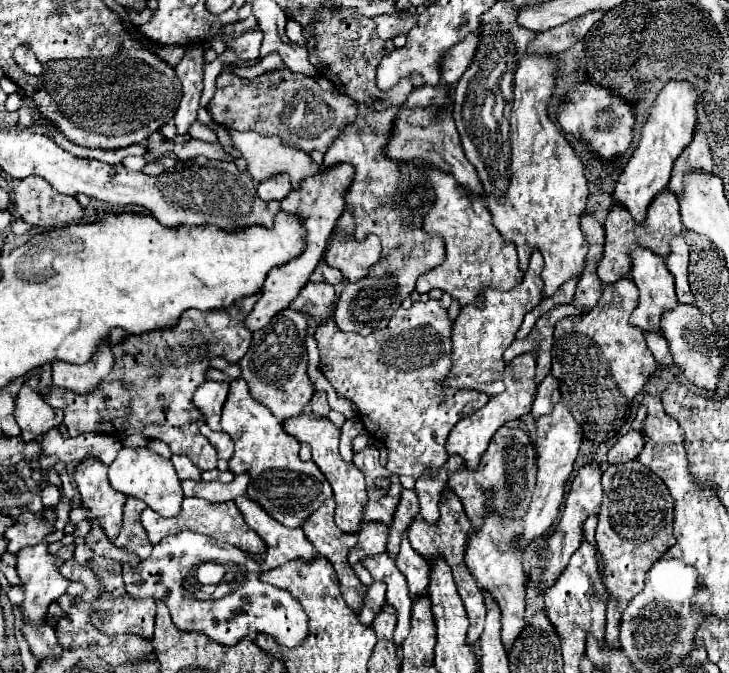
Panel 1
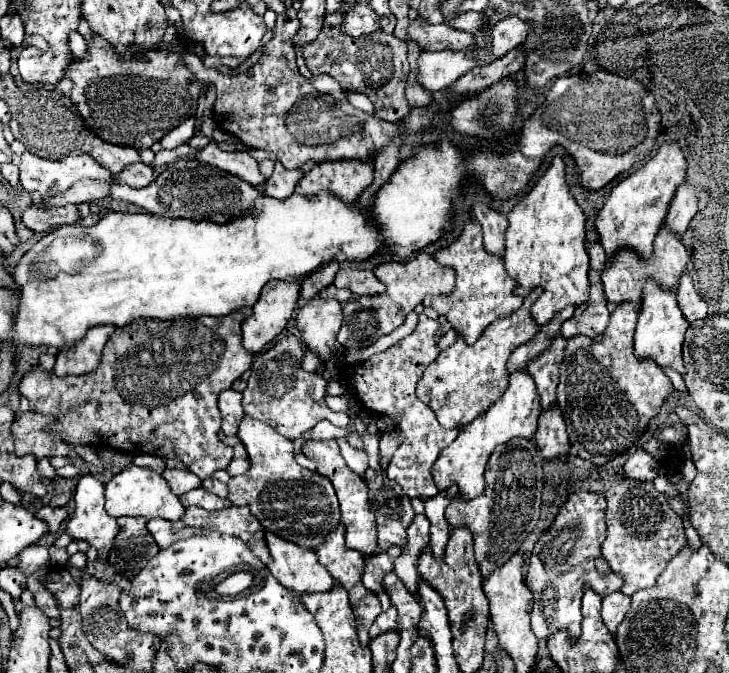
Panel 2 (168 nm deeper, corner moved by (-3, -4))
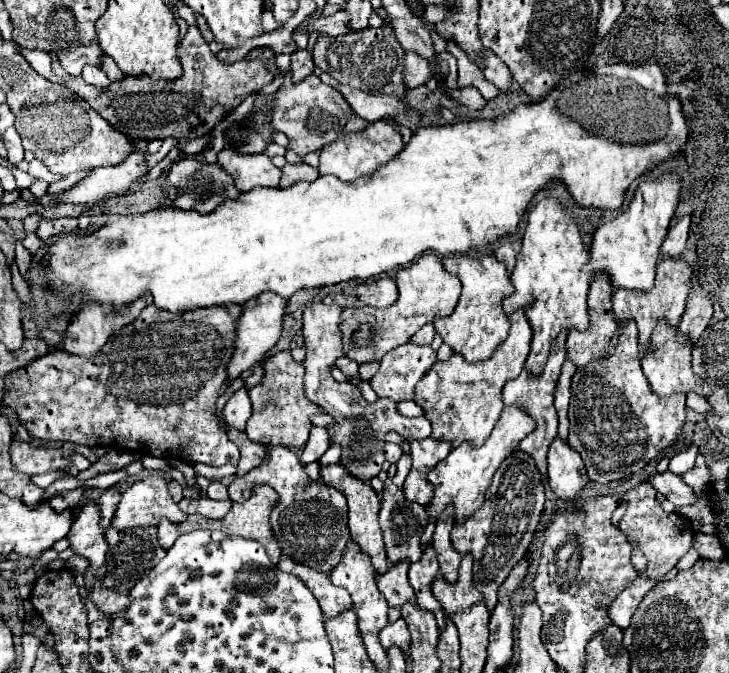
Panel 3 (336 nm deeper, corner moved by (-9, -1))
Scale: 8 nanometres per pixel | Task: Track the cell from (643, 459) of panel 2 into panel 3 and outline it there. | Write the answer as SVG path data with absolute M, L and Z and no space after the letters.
M671 471L665 473L655 473L649 477L649 481L657 493L663 493L675 507L685 507L693 505L697 499L693 495L693 489L683 483L683 479Z

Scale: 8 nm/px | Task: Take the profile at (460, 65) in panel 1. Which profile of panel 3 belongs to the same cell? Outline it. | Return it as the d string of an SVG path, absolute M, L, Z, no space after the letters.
M409 51L405 55L405 85L409 89L425 85L431 79L431 73L433 73L433 65L429 59L425 59L413 51Z

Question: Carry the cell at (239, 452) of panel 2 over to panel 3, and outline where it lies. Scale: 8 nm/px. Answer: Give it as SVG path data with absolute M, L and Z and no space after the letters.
M229 429L227 431L229 439L239 447L241 451L241 459L239 459L239 465L237 465L237 477L243 477L245 473L249 473L253 467L261 465L265 461L265 455L267 455L267 447L251 441L245 433L237 431L237 429Z

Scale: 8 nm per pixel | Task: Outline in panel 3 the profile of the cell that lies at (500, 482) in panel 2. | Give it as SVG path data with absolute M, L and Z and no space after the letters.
M521 449L513 451L497 469L497 473L493 475L491 487L485 493L485 501L483 505L463 523L457 523L451 531L451 543L459 553L471 553L475 563L473 563L473 583L475 587L479 587L481 593L485 593L485 601L489 611L497 605L497 593L499 587L503 585L505 577L511 573L511 569L525 557L529 543L533 541L533 535L537 531L541 513L543 513L543 503L545 503L545 487L543 487L543 479L541 473L535 465L535 461Z

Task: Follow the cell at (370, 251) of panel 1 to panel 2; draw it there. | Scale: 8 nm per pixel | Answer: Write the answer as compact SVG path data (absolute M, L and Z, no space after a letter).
M341 268L333 284L337 288L349 288L357 296L377 296L385 292L385 284L379 282L373 272L357 268Z

